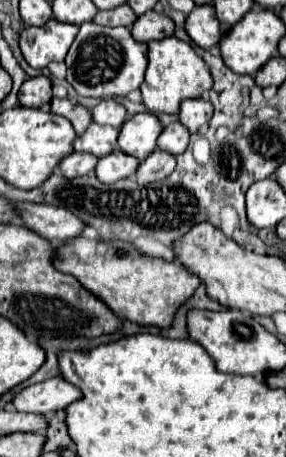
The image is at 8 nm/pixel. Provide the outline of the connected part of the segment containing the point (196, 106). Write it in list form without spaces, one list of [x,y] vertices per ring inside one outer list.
[[[190,98],[180,104],[178,112],[180,124],[186,126],[192,134],[200,132],[212,118],[212,104],[206,98]]]

